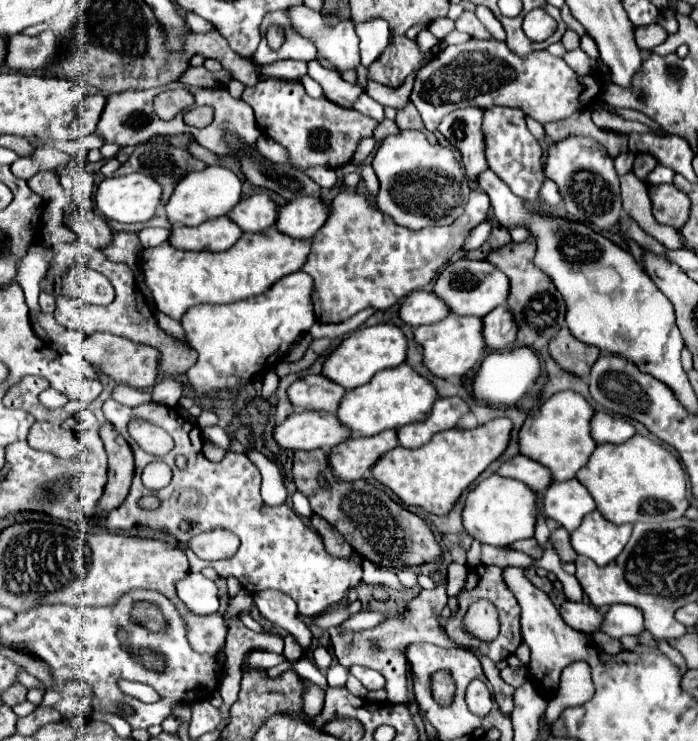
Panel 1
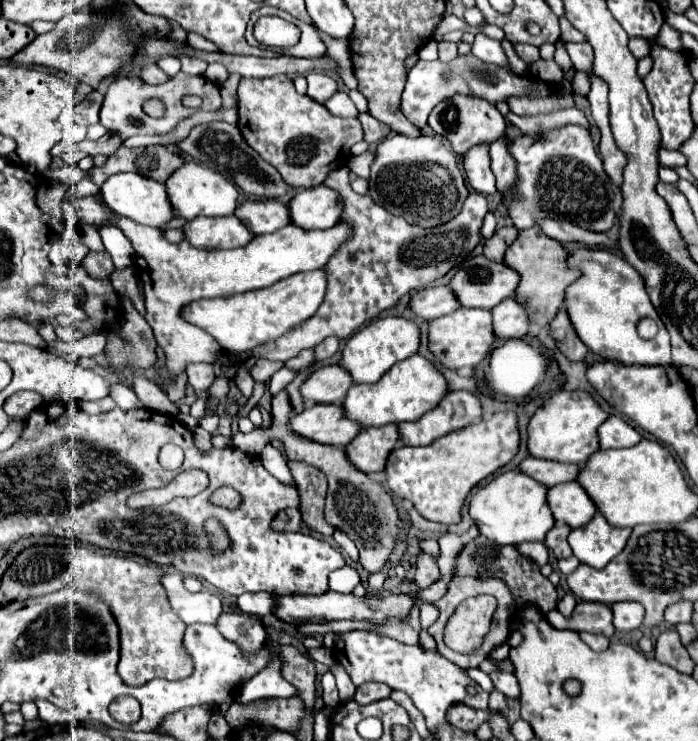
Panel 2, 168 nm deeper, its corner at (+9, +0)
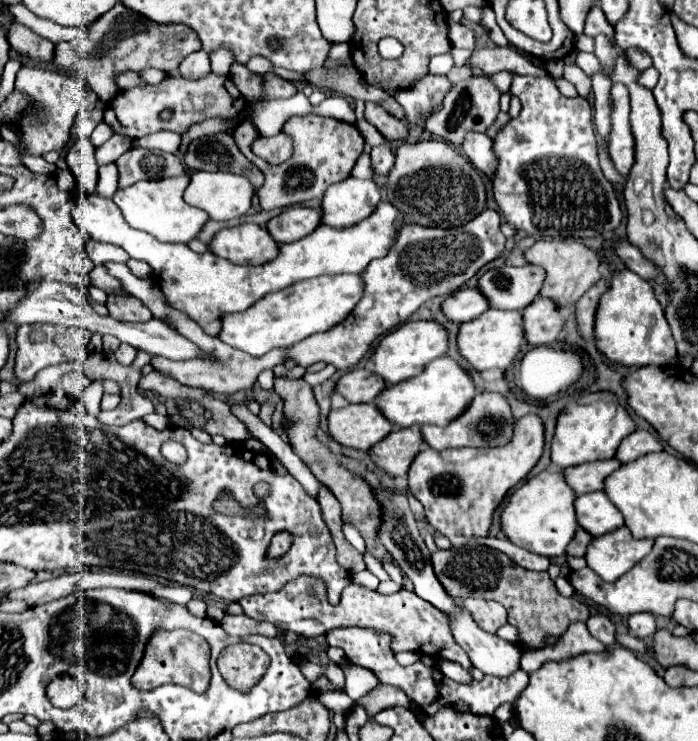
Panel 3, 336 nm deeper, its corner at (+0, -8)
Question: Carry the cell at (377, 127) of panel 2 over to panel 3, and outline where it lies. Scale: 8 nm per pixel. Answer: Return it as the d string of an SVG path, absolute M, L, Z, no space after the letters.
M360 120L358 124L356 124L356 128L360 128L360 134L364 136L364 140L370 144L370 146L378 146L378 144L384 144L384 142L388 142L370 122L366 122L366 120Z

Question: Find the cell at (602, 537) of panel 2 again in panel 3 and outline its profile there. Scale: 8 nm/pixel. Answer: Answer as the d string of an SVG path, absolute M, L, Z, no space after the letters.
M626 526L590 540L586 548L588 566L606 582L618 580L650 550L654 540L634 540Z

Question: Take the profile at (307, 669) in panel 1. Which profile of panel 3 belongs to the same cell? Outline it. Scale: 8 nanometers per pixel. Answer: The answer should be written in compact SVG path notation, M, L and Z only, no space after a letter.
M327 691L317 695L319 702L333 713L347 713L352 709L353 700L345 692Z

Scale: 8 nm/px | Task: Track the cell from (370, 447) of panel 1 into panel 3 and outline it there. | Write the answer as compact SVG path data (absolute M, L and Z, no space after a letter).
M420 426L392 430L384 440L370 448L370 458L376 468L390 476L406 476L410 462L424 448Z

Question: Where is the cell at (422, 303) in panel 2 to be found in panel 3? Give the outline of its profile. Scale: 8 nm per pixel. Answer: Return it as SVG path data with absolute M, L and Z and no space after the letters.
M476 288L456 290L442 302L442 314L458 324L478 318L484 310L488 310L488 302Z

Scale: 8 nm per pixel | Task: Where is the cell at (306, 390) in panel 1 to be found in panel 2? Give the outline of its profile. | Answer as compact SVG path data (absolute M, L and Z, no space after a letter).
M323 366L315 370L301 386L305 400L319 404L343 404L347 390L351 388L351 374L341 366Z

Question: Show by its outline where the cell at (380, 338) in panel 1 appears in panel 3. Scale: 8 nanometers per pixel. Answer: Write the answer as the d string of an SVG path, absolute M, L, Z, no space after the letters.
M420 320L420 322L406 322L398 326L394 332L386 334L370 360L374 362L374 374L382 376L386 384L398 384L402 380L408 380L412 376L418 376L424 366L448 350L448 334L446 330L432 320Z

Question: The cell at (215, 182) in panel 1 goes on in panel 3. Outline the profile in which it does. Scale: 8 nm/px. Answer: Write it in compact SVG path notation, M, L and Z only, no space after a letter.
M194 172L190 176L188 188L184 190L184 200L190 206L208 212L210 220L226 222L232 218L240 218L250 210L252 194L254 194L254 188L244 176L236 176L230 172Z

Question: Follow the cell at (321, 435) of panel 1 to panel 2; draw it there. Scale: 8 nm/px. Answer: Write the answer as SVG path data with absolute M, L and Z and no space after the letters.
M315 404L301 414L293 414L289 426L309 440L339 448L347 446L361 432L361 426L345 416L341 404Z

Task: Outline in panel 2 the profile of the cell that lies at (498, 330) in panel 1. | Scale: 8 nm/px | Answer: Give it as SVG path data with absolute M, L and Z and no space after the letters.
M515 298L503 300L503 304L495 306L491 312L493 312L495 336L499 340L527 336L531 322L529 322L525 306L521 302L517 302Z

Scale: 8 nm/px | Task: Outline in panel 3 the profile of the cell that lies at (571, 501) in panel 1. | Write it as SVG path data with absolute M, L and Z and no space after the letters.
M590 492L578 496L576 518L580 520L580 526L592 536L612 532L624 524L624 518L620 516L618 508L612 506L612 502L606 498L604 492Z

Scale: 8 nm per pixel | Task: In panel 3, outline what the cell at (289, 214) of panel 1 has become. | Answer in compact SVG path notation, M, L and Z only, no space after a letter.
M348 178L332 184L322 198L322 224L330 228L348 228L370 216L380 202L378 188L372 180Z

